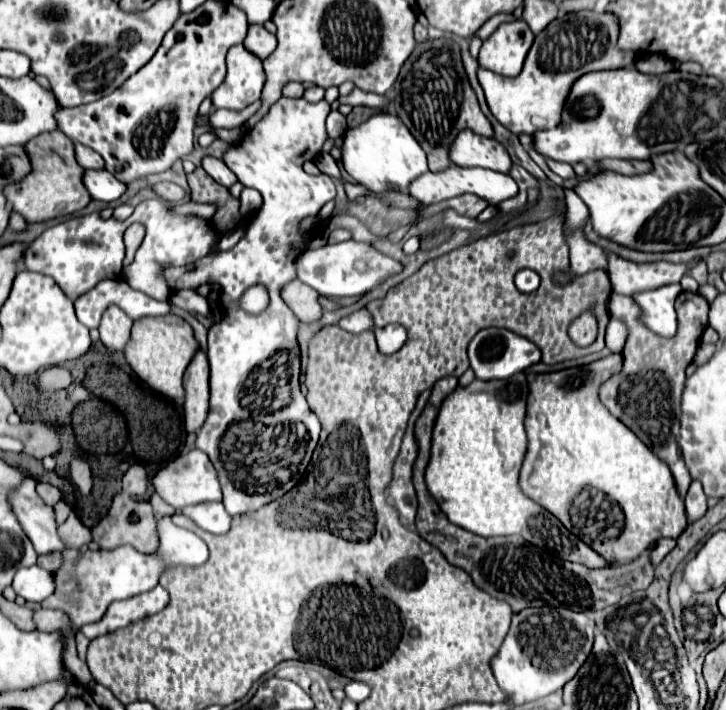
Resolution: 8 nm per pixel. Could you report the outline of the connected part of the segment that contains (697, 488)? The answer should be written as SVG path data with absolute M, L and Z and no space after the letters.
M694 480L690 484L690 490L688 490L684 502L686 502L686 512L688 512L690 522L694 522L694 520L698 520L698 518L702 518L706 514L708 498L706 498L706 494L702 490L702 484L698 480Z

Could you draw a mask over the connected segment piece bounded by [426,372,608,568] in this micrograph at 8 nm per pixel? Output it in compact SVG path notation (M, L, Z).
M518 372L508 380L490 380L490 382L474 380L466 388L458 386L458 390L444 400L434 426L432 458L426 468L428 490L436 498L440 508L446 512L448 520L452 520L452 524L464 530L470 530L484 538L522 534L538 548L552 550L564 560L578 562L588 568L604 568L608 566L608 562L596 556L596 552L590 546L586 546L580 538L576 538L572 532L568 532L556 516L552 516L548 510L544 510L540 504L530 500L520 490L520 468L528 450L528 438L524 428L526 400L528 400L528 380L524 372Z

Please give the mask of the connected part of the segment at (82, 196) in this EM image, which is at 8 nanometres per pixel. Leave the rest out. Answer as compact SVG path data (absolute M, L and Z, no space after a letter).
M44 132L36 138L32 138L28 144L28 154L32 156L32 172L12 188L4 188L4 194L8 198L8 204L12 212L18 212L24 216L28 224L32 222L48 222L60 216L70 216L82 208L86 208L92 200L88 194L82 178L84 168L76 160L74 142L68 140L62 132Z

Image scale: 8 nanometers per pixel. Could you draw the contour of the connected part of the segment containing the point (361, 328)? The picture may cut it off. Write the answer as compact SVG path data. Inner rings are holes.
M364 308L360 312L354 312L346 318L342 318L338 322L338 326L350 334L362 334L362 332L374 332L376 326L374 326L374 320L372 320L372 314Z

